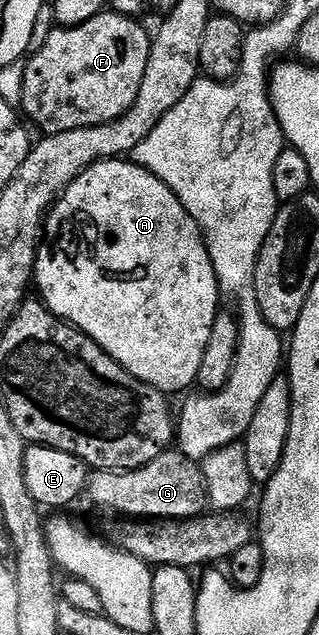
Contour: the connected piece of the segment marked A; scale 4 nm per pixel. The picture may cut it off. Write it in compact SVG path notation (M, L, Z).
M108 158L106 162L96 162L89 166L63 193L54 201L44 223L43 237L41 244L37 248L37 263L33 269L33 282L35 290L39 293L40 301L45 303L49 311L57 318L74 326L76 330L81 330L99 348L103 348L132 378L143 380L151 384L157 390L165 391L166 395L174 396L180 390L188 391L194 385L199 376L199 364L203 364L203 352L207 352L207 340L211 340L213 325L219 313L217 298L217 277L215 268L211 264L209 249L205 243L205 237L201 235L201 229L195 219L179 204L175 192L163 184L151 172L147 172L143 167L137 165L132 160L122 160L119 158Z

